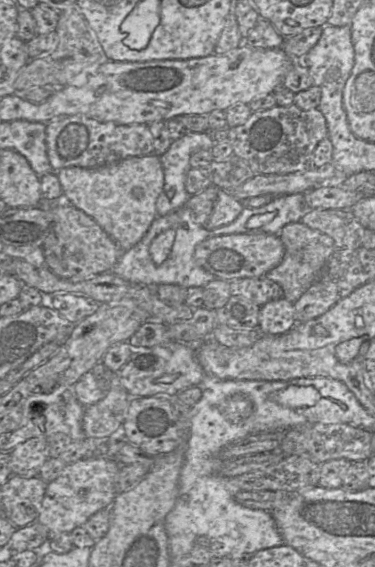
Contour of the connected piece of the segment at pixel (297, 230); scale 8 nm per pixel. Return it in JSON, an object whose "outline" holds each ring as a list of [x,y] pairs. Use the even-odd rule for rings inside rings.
{"outline":[[[301,222],[284,226],[277,234],[285,247],[282,262],[266,274],[266,281],[272,280],[284,291],[284,298],[295,303],[320,277],[334,250],[334,240],[318,231],[309,228]]]}

